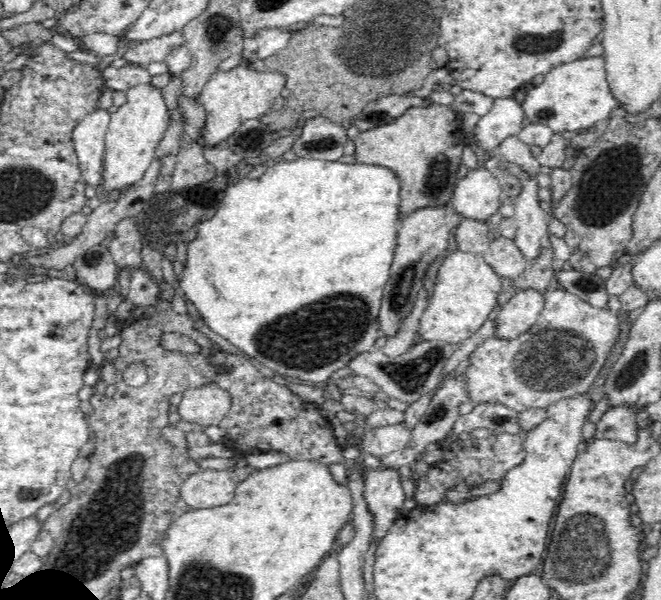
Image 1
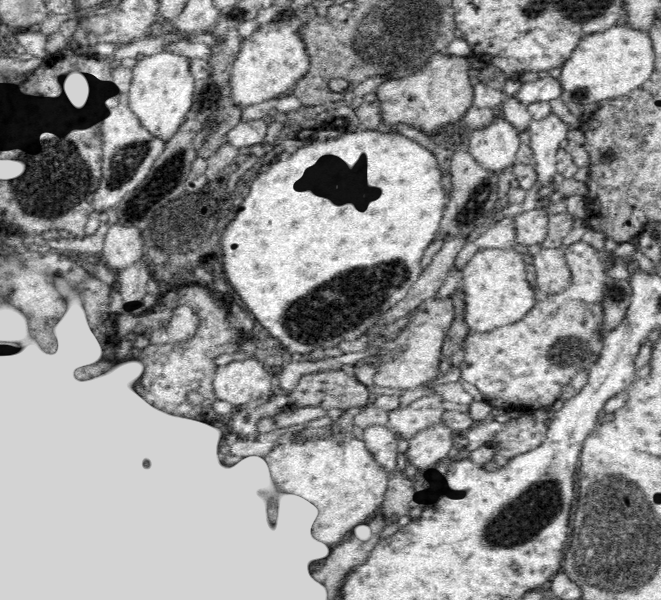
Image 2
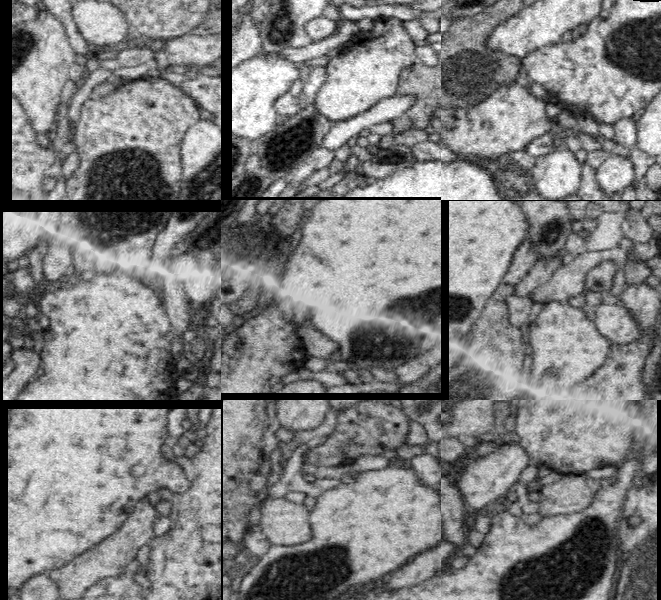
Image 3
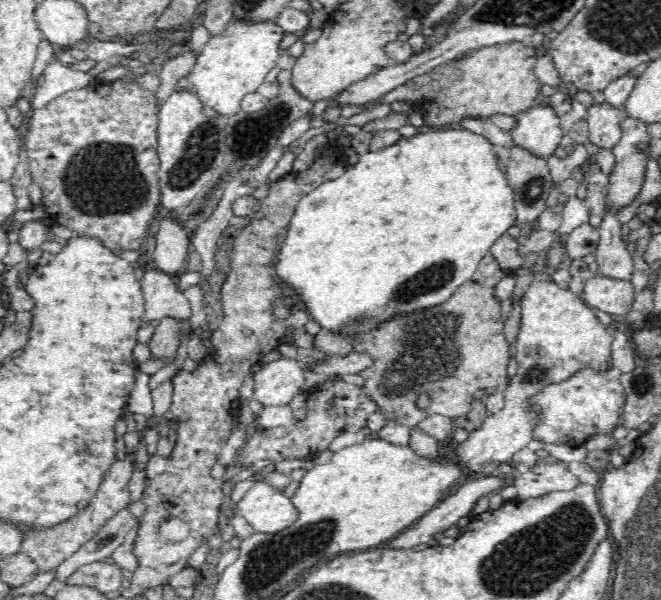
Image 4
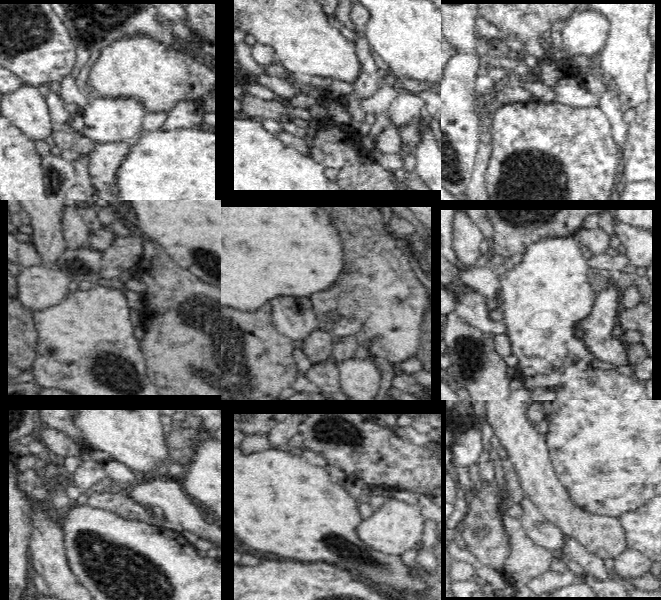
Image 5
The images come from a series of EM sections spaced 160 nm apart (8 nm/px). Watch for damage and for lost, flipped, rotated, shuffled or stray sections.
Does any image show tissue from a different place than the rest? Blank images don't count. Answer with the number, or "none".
none

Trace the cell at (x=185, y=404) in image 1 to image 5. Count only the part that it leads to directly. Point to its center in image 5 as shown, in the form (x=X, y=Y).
(x=358, y=379)

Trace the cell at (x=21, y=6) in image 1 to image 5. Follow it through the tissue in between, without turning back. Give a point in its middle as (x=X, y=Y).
(x=584, y=33)

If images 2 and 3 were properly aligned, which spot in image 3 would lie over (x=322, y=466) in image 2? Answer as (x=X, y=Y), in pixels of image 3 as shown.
(x=362, y=503)

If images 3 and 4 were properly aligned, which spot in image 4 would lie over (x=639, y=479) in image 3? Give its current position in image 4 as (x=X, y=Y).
(x=611, y=447)

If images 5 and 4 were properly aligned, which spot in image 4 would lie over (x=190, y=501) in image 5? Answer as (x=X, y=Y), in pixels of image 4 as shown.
(x=478, y=492)

